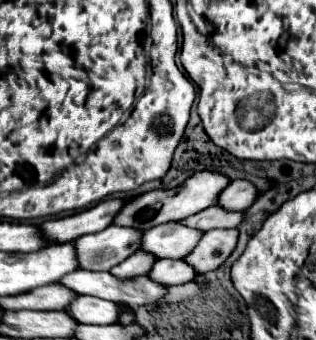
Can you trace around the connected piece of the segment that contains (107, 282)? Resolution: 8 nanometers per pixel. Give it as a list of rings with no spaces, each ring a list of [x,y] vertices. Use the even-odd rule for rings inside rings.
[[[83,269],[75,273],[67,273],[67,277],[63,277],[63,281],[59,283],[71,289],[75,295],[93,295],[107,301],[123,301],[131,307],[155,303],[167,291],[167,287],[157,285],[147,275],[135,277],[131,281],[123,281],[113,277],[109,271],[97,273]]]

